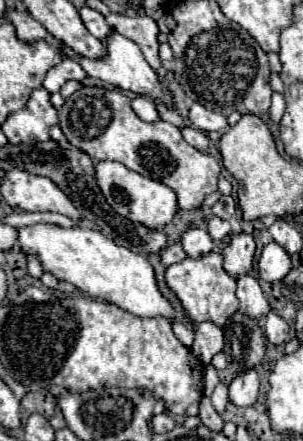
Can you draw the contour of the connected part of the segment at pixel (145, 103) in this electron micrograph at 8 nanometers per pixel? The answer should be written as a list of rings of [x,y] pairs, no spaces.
[[[134,97],[132,99],[132,109],[136,111],[136,115],[142,121],[158,121],[160,119],[160,113],[158,113],[156,105],[148,97]]]

